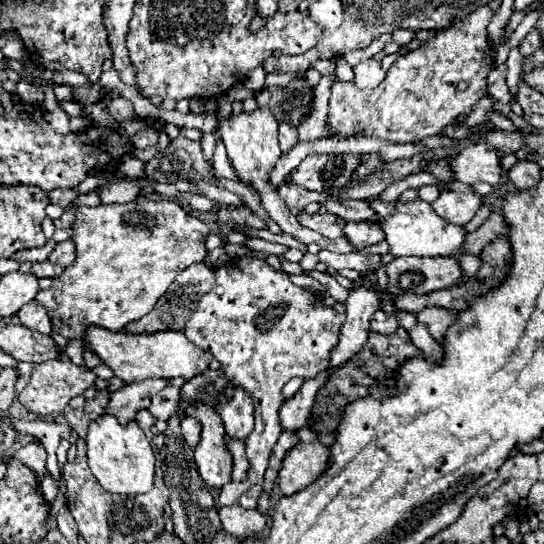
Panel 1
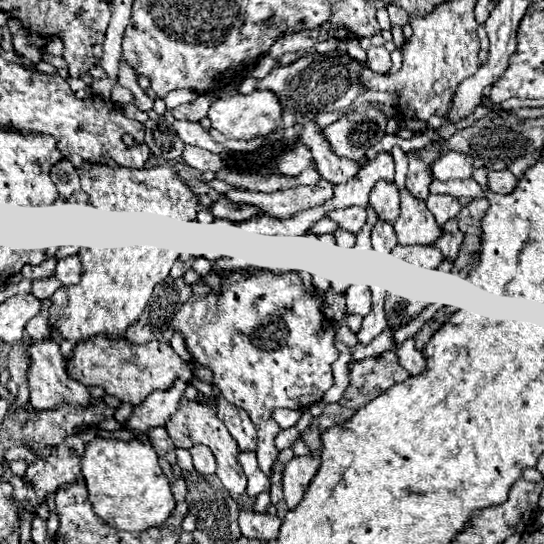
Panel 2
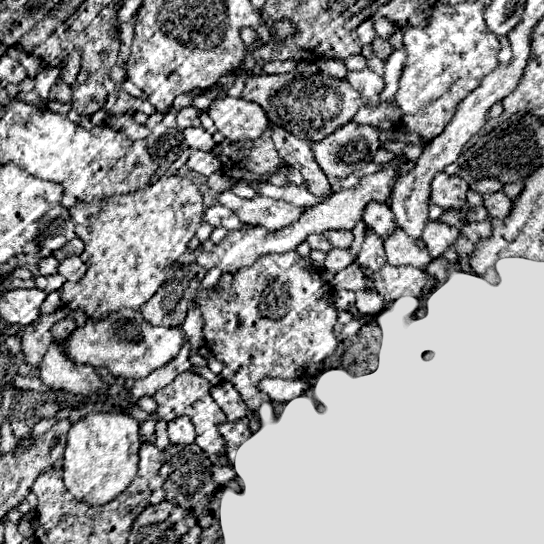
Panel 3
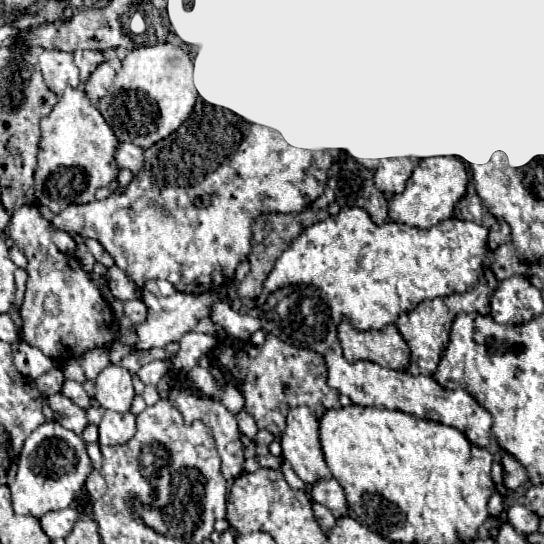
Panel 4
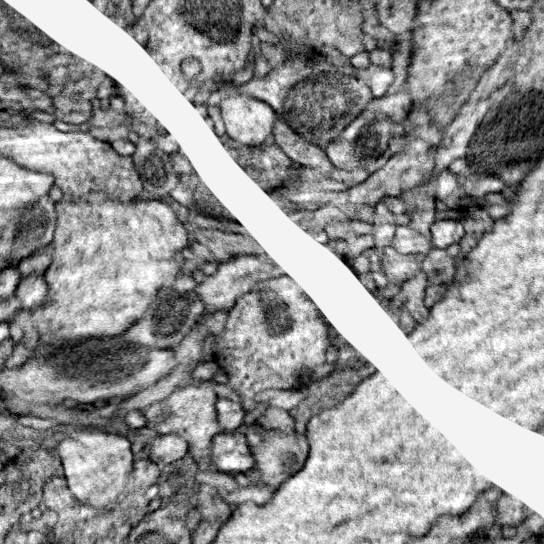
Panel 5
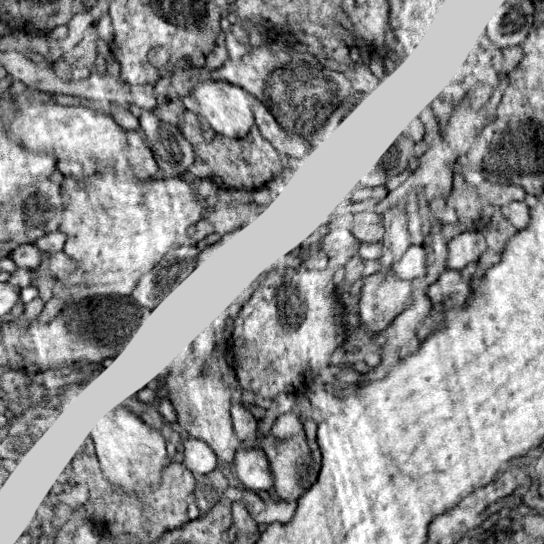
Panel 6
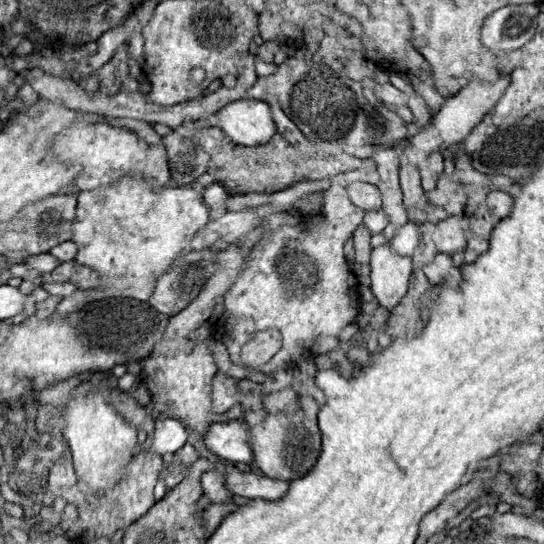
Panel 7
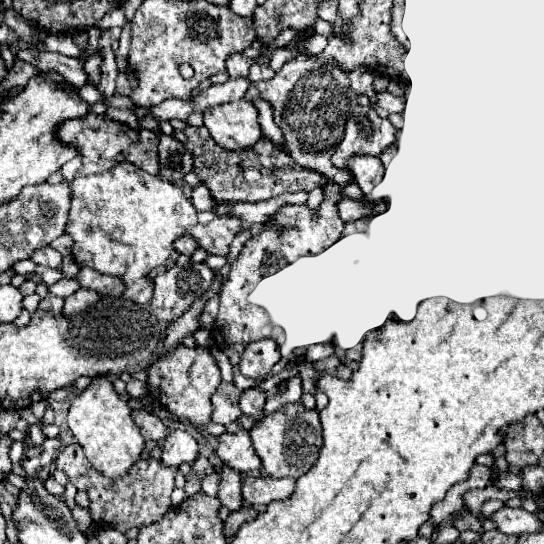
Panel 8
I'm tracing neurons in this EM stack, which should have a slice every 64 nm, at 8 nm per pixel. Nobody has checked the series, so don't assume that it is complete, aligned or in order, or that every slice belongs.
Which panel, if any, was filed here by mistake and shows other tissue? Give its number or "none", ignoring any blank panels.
4

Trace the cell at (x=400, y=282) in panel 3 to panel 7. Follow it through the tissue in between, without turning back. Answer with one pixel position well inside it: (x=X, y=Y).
(x=390, y=275)

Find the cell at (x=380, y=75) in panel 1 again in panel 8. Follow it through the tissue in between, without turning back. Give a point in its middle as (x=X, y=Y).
(x=389, y=102)

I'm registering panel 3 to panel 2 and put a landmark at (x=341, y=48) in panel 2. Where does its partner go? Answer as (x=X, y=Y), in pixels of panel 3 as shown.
(x=317, y=72)

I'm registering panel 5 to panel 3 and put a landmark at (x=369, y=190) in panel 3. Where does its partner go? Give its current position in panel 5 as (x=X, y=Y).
(x=381, y=184)

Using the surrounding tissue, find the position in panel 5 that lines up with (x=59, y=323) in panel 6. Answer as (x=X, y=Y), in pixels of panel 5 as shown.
(x=32, y=364)

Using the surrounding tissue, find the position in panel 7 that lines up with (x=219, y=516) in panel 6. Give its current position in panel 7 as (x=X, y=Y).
(x=186, y=490)

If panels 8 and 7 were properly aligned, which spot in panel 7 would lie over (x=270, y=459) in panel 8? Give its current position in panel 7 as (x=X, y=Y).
(x=262, y=454)

